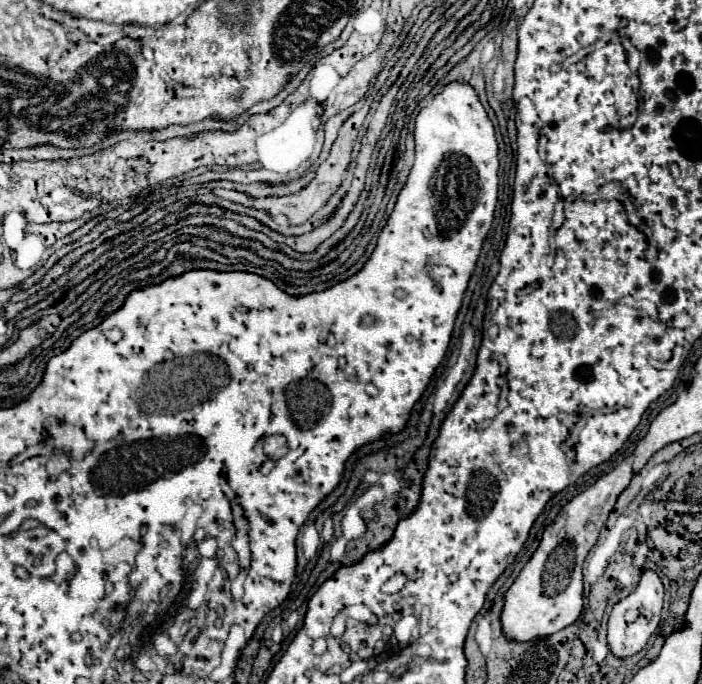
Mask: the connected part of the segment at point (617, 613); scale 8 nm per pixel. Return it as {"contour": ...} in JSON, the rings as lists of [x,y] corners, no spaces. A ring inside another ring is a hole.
{"contour":[[[645,570],[639,586],[623,600],[619,600],[611,614],[609,614],[609,624],[607,624],[607,644],[611,652],[617,658],[627,658],[637,654],[639,650],[645,648],[649,636],[655,632],[660,621],[663,608],[663,582],[653,570]]]}

